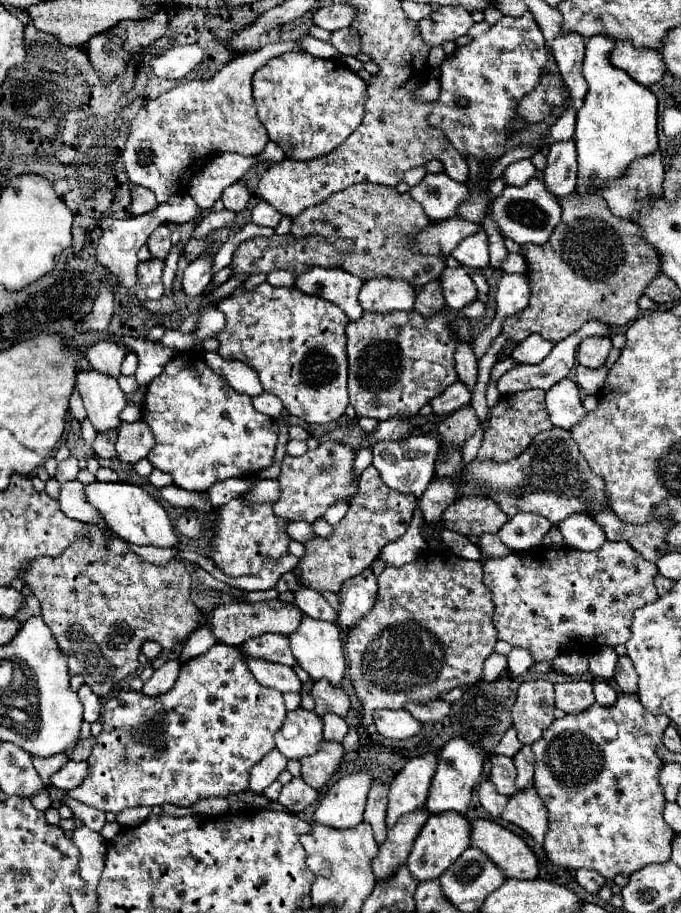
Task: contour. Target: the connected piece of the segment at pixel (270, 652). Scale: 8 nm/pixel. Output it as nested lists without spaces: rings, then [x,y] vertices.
[[[265,633],[261,637],[255,637],[255,639],[245,641],[243,643],[243,649],[251,657],[267,659],[267,661],[281,663],[281,665],[287,665],[287,667],[297,667],[297,663],[293,661],[293,653],[289,649],[289,637],[285,637],[285,635]]]

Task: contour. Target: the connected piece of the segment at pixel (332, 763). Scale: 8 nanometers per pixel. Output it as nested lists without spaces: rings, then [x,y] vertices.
[[[321,741],[321,749],[313,757],[301,759],[301,777],[307,785],[321,789],[337,771],[345,749],[335,741]]]

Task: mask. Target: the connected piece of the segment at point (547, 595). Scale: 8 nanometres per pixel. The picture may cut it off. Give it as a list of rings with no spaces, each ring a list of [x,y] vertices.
[[[605,541],[597,551],[591,553],[569,547],[537,547],[523,553],[511,553],[503,559],[483,561],[483,583],[493,593],[493,623],[499,639],[511,643],[513,647],[529,649],[535,661],[553,661],[563,651],[583,651],[583,647],[575,645],[575,641],[583,641],[583,645],[609,647],[625,643],[629,639],[629,627],[633,623],[635,609],[657,599],[657,591],[653,585],[655,575],[657,565],[645,561],[625,541]]]

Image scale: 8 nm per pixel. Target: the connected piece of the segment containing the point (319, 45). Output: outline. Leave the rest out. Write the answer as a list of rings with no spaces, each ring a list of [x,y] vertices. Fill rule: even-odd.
[[[303,35],[297,39],[297,43],[303,47],[303,51],[307,51],[313,57],[321,57],[321,59],[333,59],[335,57],[335,59],[339,59],[339,53],[327,41],[319,41],[311,35]]]

